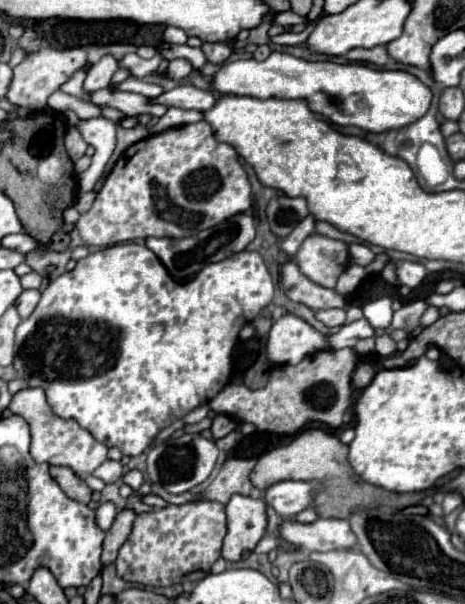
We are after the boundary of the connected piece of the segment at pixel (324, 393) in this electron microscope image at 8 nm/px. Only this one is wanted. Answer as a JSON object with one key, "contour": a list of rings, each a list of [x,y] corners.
{"contour":[[[354,349],[318,351],[298,365],[274,367],[266,387],[262,389],[252,391],[240,383],[224,385],[224,389],[208,403],[208,407],[214,413],[224,413],[232,417],[234,421],[252,423],[258,431],[292,435],[312,421],[320,421],[330,425],[332,429],[340,429],[344,425],[344,411],[350,405],[352,373],[356,365],[358,355]]]}

